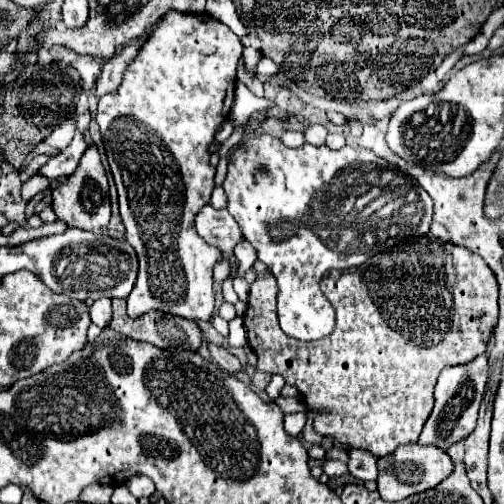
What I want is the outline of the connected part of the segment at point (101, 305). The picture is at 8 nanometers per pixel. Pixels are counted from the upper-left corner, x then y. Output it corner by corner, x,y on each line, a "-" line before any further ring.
98,299
90,305
90,321
98,327
106,327
110,323
112,311
110,311
110,299

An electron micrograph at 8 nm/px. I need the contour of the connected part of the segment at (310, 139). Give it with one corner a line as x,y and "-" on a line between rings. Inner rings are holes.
310,125
310,127
304,131
306,143
318,145
318,147
326,143
326,135
328,135
328,131
326,131
326,127
322,127
322,125

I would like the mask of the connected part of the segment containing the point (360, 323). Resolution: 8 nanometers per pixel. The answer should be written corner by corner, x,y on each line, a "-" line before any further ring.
418,237
418,239
406,239
406,241
398,243
396,247
370,257
366,263
362,263
354,271
342,273
334,283
332,283
332,277
324,277
322,279
322,293
328,297
328,301
332,303
332,307
336,311
336,327
324,339
318,339
318,341
298,341
298,339
288,337
280,329
280,325
278,325
276,293
278,293
278,287
276,287
276,281
274,281
274,277
270,273
260,275
250,285
248,309
246,309
246,315
244,315
244,325
248,329
248,343
254,349
254,353
258,355
256,369
264,371
268,375
282,375
288,385
294,385
300,391
300,397
308,405
308,409
324,407
324,409
330,411
328,415
318,415
314,419
314,429
320,435
326,435
326,437
332,437
332,439
340,441
344,449
366,449
374,457
390,455
390,453
396,451
398,445
410,445
410,443
418,441
418,437
422,433
422,427
424,427
426,419
430,417
430,413
434,409
434,387
436,387
438,373
444,367
464,365
464,363
474,361
474,357
480,357
486,351
486,345
488,345
490,337
494,335
494,327
498,323
498,283
496,283
494,273
484,263
484,259
480,255
476,255
474,251
466,249
466,247
458,247
458,245
452,245
448,241
440,241
440,239
434,239
434,237
430,237
430,239
422,239
422,237

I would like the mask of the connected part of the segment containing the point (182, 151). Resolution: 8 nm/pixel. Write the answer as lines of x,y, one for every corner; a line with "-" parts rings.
168,13
152,29
136,59
124,71
124,79
114,95
98,101
96,121
110,171
118,187
120,217
126,227
126,241
138,255
138,277
128,295
128,315
140,317
150,309
168,311
184,319
210,321
214,311
214,265
222,261
222,251
206,245
194,229
196,213
210,201
216,169
210,165
210,147
226,121
236,89
236,67
242,55
240,39
224,23
210,15

